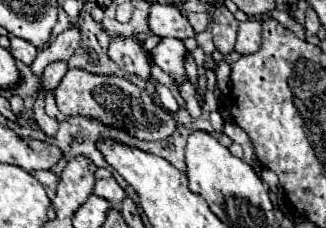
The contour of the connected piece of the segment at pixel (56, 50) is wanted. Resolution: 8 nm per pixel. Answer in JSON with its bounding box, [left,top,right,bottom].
[31,26,79,76]

